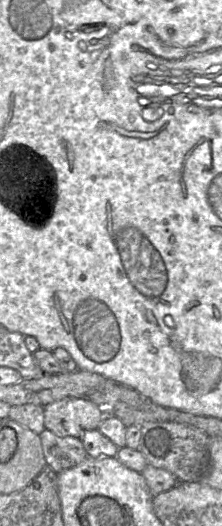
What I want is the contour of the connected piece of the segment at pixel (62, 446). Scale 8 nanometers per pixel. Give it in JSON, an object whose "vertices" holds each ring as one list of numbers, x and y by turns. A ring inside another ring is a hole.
{"vertices":[[46,428,39,436,46,463,56,473,76,466,88,456,82,440,77,437,59,437]]}

